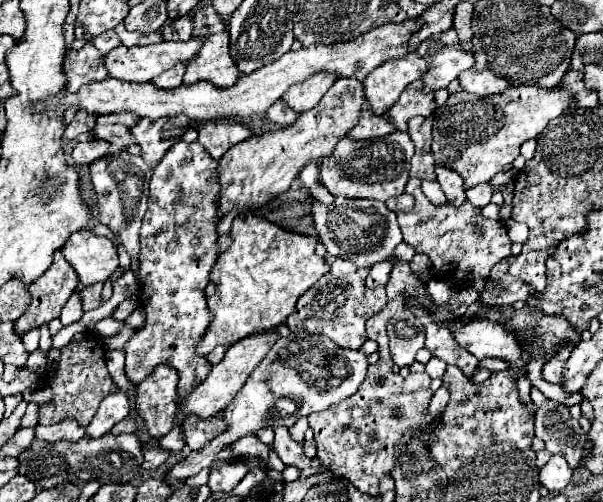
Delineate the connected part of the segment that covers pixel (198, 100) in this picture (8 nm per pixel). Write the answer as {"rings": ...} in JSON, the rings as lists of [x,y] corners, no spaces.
{"rings":[[[420,18],[416,20],[404,20],[400,24],[384,24],[378,28],[372,28],[370,32],[356,36],[348,42],[336,42],[336,44],[316,44],[310,48],[300,48],[298,52],[286,52],[280,60],[274,60],[272,64],[266,64],[264,68],[258,68],[256,72],[238,78],[238,82],[232,88],[212,88],[212,84],[198,82],[192,86],[180,86],[174,90],[160,90],[152,82],[148,84],[130,84],[116,78],[106,78],[102,82],[92,82],[80,88],[76,94],[64,94],[48,98],[46,102],[34,104],[38,112],[54,112],[60,104],[60,108],[68,108],[72,104],[78,104],[82,110],[92,114],[116,114],[116,112],[136,112],[140,118],[158,120],[162,116],[178,116],[186,114],[190,120],[246,120],[254,114],[266,114],[266,110],[276,102],[292,84],[304,82],[308,76],[316,72],[338,72],[338,76],[352,76],[358,80],[364,80],[376,66],[384,64],[390,58],[404,58],[410,50],[410,38],[424,26]]]}

